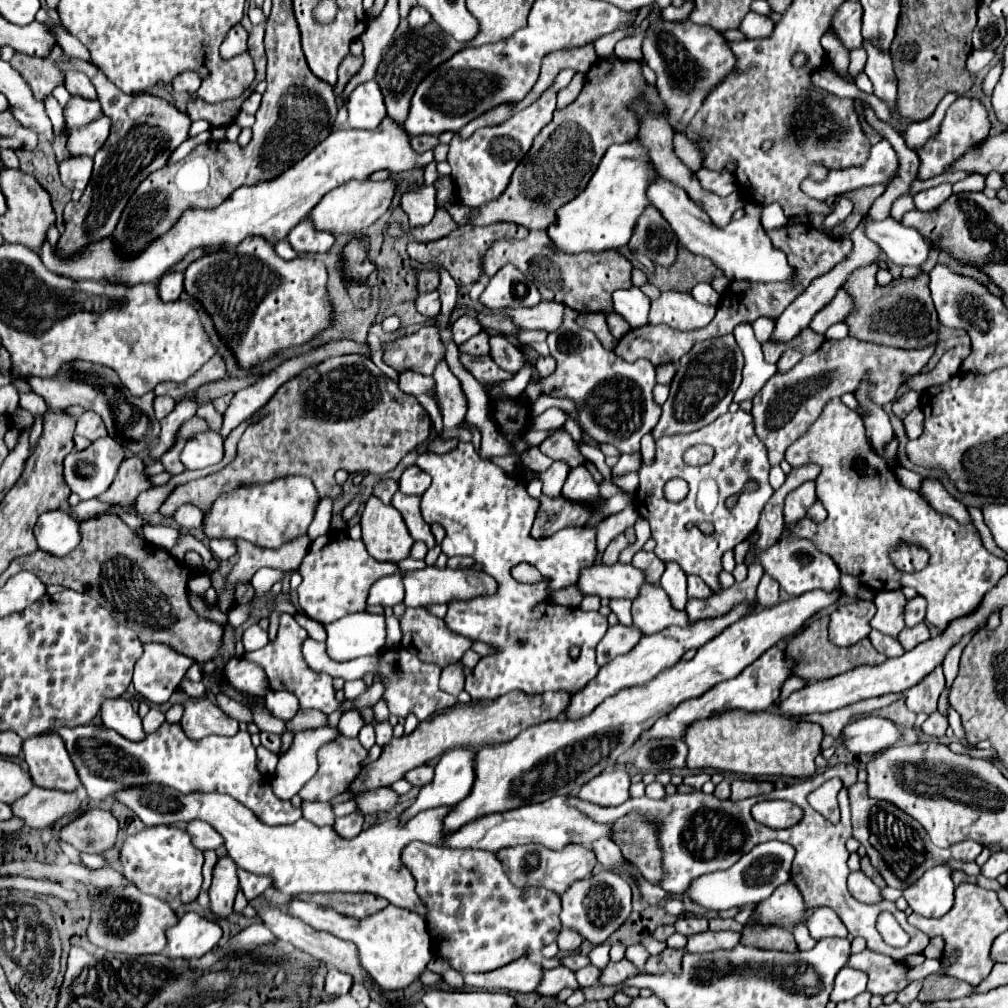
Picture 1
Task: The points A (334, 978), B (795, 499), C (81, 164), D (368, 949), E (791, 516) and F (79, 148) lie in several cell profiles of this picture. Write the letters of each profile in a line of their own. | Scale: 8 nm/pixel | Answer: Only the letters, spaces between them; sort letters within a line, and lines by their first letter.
A
B E
C
D
F

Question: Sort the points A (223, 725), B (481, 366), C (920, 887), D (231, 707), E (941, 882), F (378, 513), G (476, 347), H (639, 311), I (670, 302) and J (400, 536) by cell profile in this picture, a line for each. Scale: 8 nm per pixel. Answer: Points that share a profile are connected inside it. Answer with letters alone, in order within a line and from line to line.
A
B
C E
D
F J
G
H
I

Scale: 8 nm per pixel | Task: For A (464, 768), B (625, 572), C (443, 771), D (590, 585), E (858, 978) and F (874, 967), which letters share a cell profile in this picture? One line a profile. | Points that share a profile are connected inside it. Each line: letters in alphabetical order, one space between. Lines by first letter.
A C
B D
E
F

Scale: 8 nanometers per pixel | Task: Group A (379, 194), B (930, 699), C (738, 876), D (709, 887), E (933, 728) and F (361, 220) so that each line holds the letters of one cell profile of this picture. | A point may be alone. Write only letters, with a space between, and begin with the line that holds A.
A F
B
C D
E

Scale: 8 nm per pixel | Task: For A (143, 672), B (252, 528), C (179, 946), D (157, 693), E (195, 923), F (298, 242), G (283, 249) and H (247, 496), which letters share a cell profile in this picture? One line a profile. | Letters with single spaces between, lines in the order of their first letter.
A D
B H
C E
F
G

